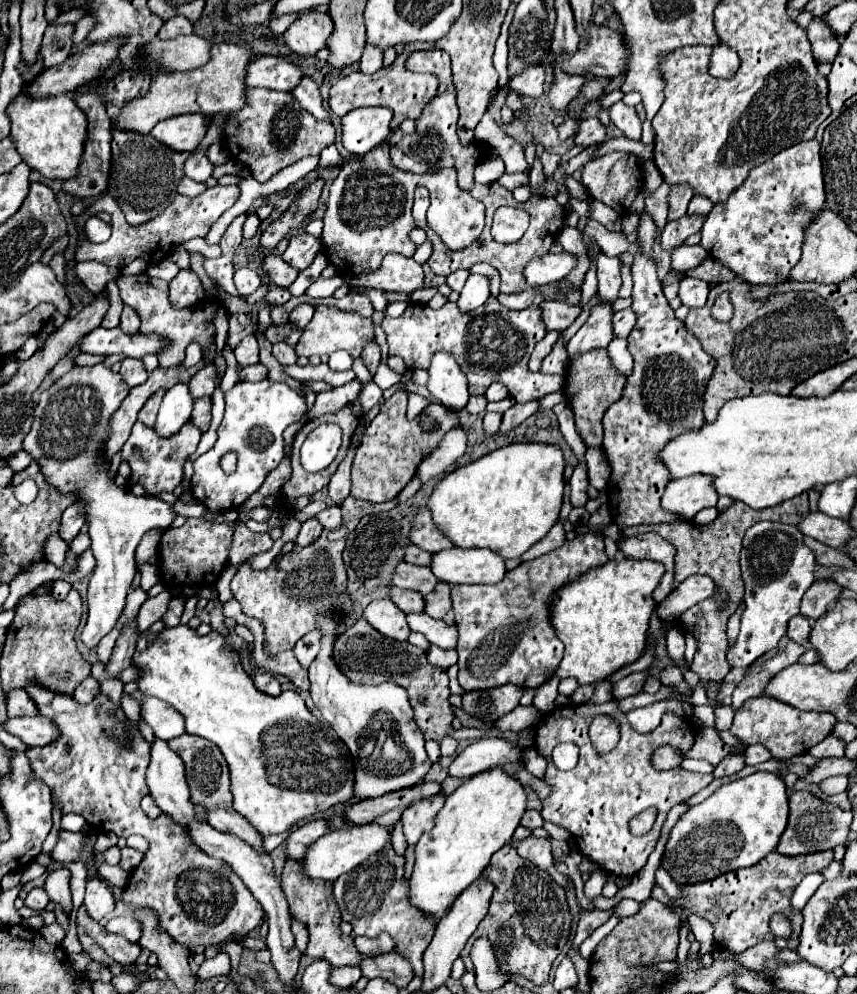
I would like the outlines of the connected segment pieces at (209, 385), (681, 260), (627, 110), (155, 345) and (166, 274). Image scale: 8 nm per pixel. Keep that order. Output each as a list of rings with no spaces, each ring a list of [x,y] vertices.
[[[208,364],[200,372],[196,372],[192,376],[192,380],[188,382],[188,388],[190,388],[192,398],[210,396],[216,388],[216,368],[214,368],[214,364]]]
[[[682,244],[672,252],[672,268],[686,272],[690,268],[700,266],[700,262],[704,262],[704,258],[708,258],[708,252],[700,244],[696,244],[696,246]]]
[[[616,102],[610,108],[610,120],[616,124],[616,128],[630,140],[640,140],[642,136],[642,122],[634,108],[626,106],[624,102]]]
[[[96,328],[88,332],[82,342],[80,350],[88,354],[124,354],[130,358],[142,358],[146,354],[160,354],[160,338],[152,338],[152,334],[124,334],[120,328]]]
[[[164,259],[158,263],[150,264],[146,270],[146,274],[150,277],[160,278],[167,282],[173,280],[180,268],[174,262]]]

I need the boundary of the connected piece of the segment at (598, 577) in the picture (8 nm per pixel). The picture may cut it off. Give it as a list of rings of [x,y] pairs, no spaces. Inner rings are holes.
[[[624,558],[620,562],[608,560],[604,566],[596,566],[574,580],[566,582],[556,596],[552,598],[552,628],[556,636],[564,642],[564,658],[556,670],[558,678],[576,678],[578,684],[596,684],[606,676],[616,672],[618,668],[636,662],[646,646],[646,630],[650,616],[654,612],[656,602],[652,600],[652,592],[658,586],[664,574],[664,566],[652,560],[632,560]]]

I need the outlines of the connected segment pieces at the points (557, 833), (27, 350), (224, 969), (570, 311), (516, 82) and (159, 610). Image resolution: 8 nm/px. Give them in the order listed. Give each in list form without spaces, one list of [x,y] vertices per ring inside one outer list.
[[[545,822],[543,828],[552,839],[567,841],[568,838],[571,838],[571,834],[567,830],[550,822]]]
[[[38,335],[31,336],[24,343],[24,345],[15,353],[15,356],[18,360],[27,360],[29,359],[38,348]]]
[[[220,952],[214,958],[208,958],[200,964],[196,976],[198,978],[212,978],[212,976],[226,976],[230,972],[230,956]]]
[[[546,300],[540,304],[542,308],[542,318],[546,322],[548,330],[566,330],[582,312],[582,306],[570,306],[566,302],[558,300]]]
[[[540,64],[532,65],[526,72],[518,74],[514,80],[510,80],[510,88],[520,92],[528,98],[539,98],[544,93],[545,70]]]
[[[162,592],[162,594],[154,596],[154,598],[148,598],[148,600],[142,604],[142,608],[140,608],[140,612],[138,612],[138,622],[140,622],[138,628],[140,628],[140,632],[148,630],[154,622],[158,622],[158,620],[164,616],[168,600],[170,600],[170,592]]]

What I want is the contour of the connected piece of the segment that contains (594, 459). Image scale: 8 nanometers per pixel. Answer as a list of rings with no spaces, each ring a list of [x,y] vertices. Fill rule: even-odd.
[[[588,448],[586,450],[586,466],[588,466],[588,480],[596,490],[606,488],[606,482],[610,478],[610,466],[606,462],[606,456],[600,448]]]

